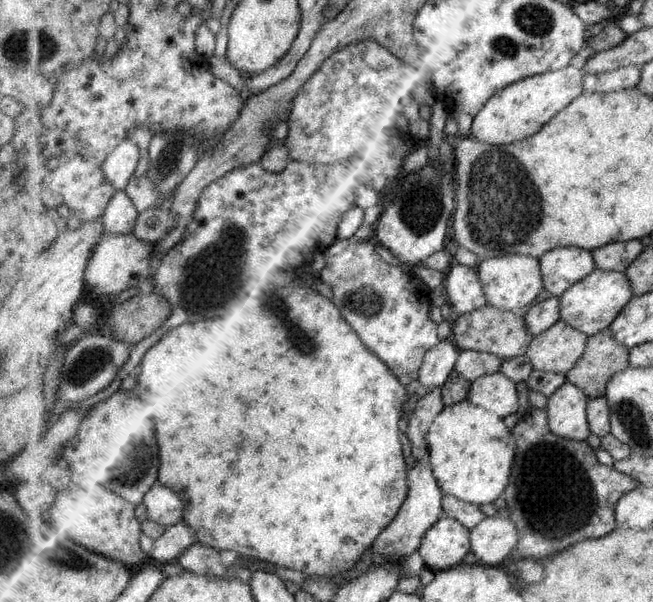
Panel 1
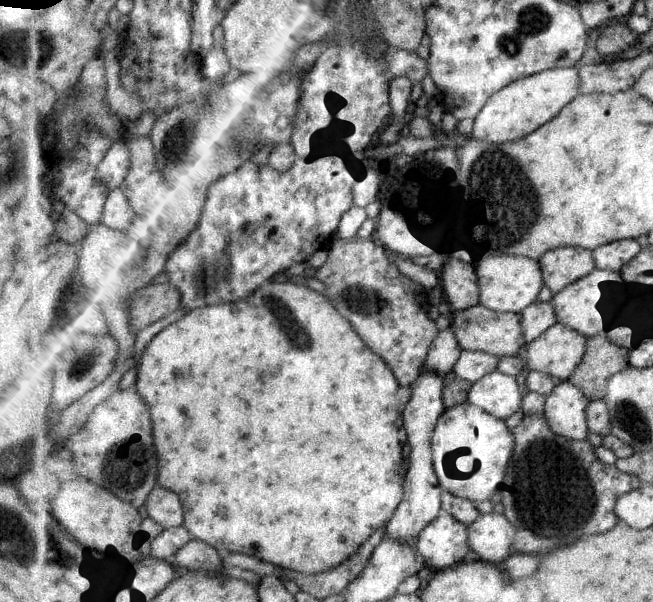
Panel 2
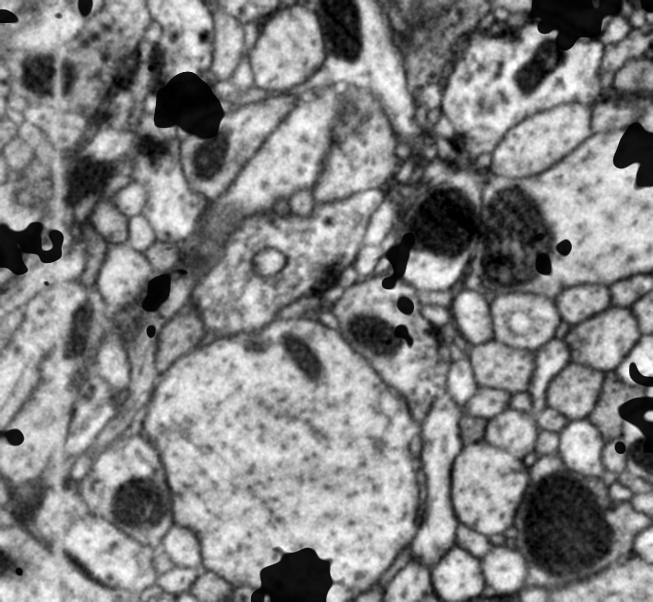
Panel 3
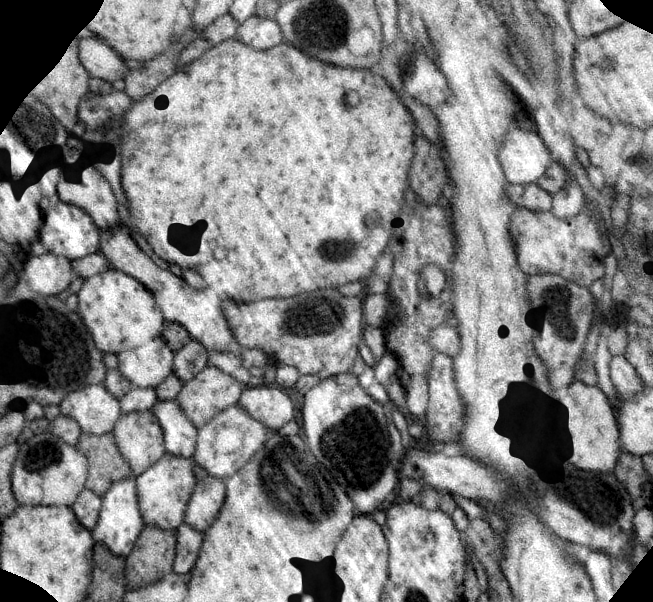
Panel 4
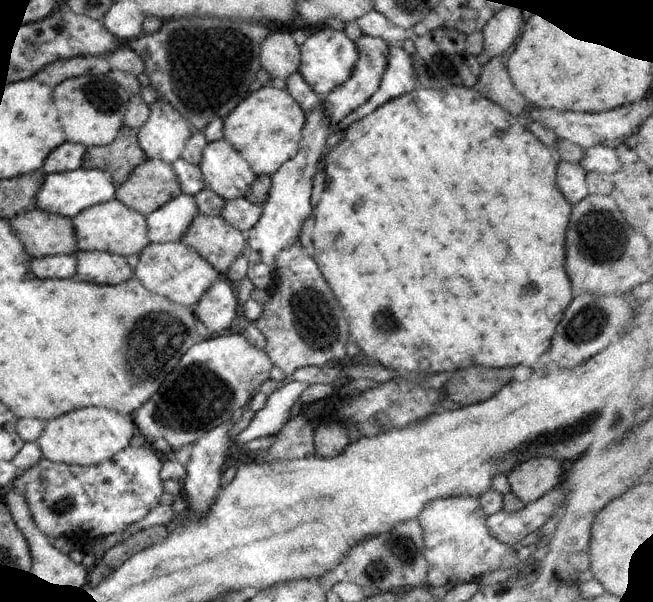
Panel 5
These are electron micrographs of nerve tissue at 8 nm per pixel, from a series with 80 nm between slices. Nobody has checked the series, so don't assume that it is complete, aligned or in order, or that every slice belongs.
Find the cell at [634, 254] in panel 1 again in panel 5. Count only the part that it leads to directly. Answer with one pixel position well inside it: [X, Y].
[56, 265]

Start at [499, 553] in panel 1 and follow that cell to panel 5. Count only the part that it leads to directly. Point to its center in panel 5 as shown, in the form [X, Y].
[278, 56]

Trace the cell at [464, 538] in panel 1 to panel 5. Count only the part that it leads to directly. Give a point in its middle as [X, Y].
[327, 57]

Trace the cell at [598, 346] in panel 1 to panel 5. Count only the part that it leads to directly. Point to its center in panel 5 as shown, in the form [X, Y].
[117, 158]

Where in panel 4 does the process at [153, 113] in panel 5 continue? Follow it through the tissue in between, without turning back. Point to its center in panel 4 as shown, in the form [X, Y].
[94, 412]

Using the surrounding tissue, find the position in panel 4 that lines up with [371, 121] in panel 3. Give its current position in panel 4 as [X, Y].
[478, 450]

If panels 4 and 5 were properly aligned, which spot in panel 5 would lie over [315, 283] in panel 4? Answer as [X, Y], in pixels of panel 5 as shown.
[345, 309]

